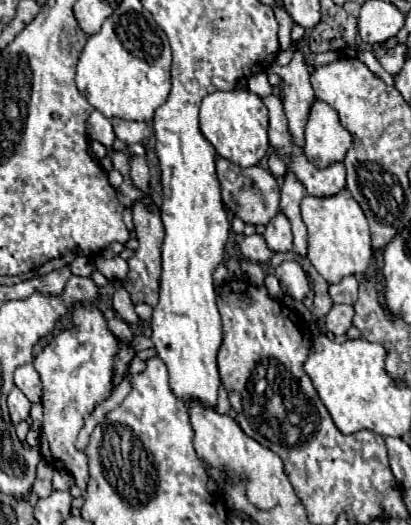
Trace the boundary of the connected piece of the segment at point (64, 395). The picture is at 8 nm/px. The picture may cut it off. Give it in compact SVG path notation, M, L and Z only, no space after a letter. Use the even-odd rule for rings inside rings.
M94 303L74 305L70 313L70 327L56 333L34 359L34 367L44 383L40 451L54 469L66 469L84 491L88 485L88 459L86 453L76 449L74 443L94 407L106 401L114 391L114 361L120 351L120 339L108 329L104 313Z

